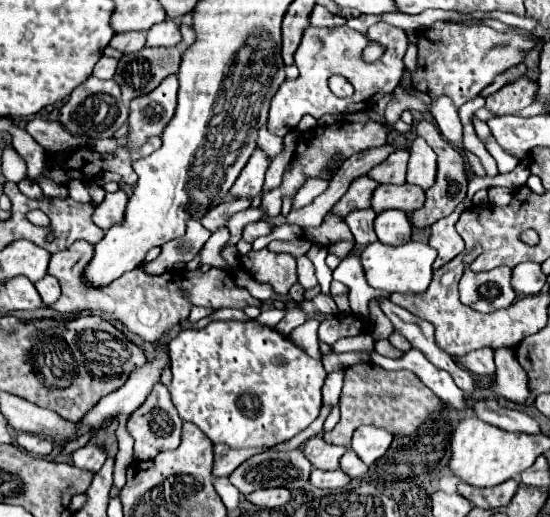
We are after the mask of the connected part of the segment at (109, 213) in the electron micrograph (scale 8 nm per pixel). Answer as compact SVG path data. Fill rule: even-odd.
M122 189L116 193L106 193L106 199L94 209L92 221L106 231L108 227L112 227L112 223L120 223L120 219L124 217L126 203L128 203L128 195Z

